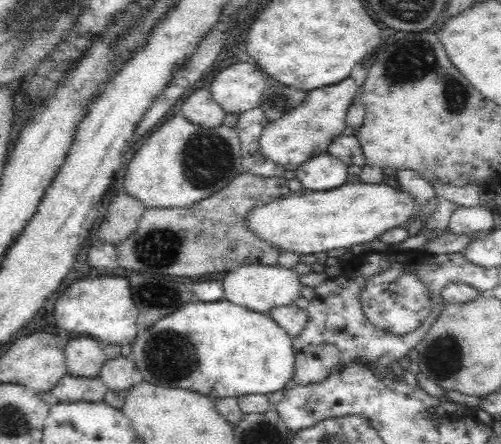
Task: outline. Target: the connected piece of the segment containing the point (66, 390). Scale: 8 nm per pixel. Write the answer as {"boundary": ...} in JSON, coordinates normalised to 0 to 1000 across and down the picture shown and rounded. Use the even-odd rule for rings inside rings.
{"boundary":[[[134,842],[96,881],[114,896],[116,908],[154,903],[206,905],[216,874],[196,847],[174,851]]]}

